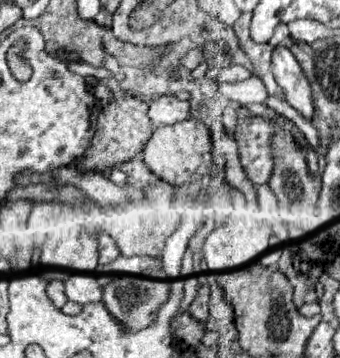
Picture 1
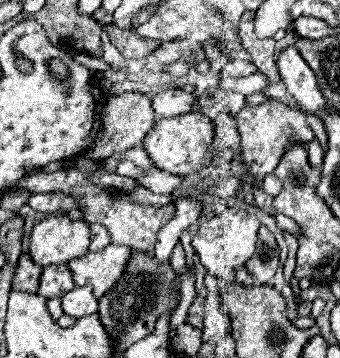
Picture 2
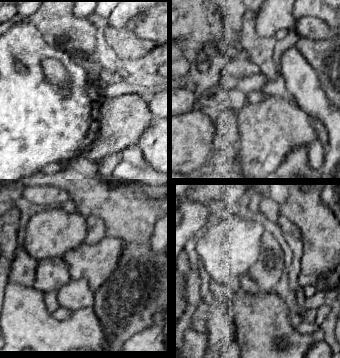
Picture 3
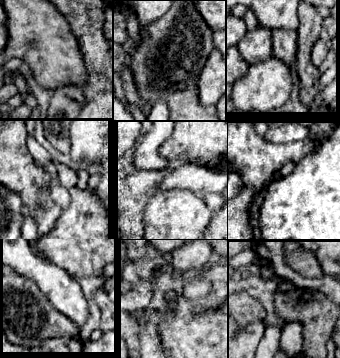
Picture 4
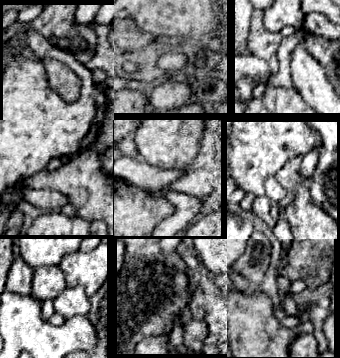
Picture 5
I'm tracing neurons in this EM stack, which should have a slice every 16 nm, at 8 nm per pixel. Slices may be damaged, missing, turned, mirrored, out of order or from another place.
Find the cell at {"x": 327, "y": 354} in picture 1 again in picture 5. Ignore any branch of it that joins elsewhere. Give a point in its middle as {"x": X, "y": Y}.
{"x": 304, "y": 350}

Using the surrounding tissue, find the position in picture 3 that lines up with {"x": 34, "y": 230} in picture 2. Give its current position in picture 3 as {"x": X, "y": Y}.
{"x": 30, "y": 223}

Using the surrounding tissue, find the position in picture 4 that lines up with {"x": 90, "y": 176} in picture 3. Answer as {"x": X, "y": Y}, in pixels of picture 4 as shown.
{"x": 247, "y": 169}

